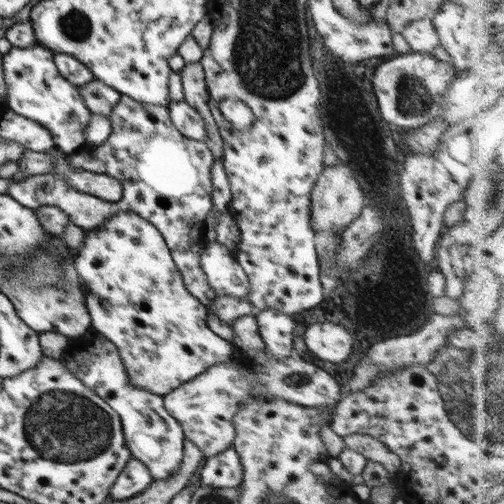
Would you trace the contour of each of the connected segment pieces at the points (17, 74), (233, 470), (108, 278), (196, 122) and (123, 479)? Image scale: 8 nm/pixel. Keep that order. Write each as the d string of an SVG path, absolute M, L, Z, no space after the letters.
M39 45L30 48L12 47L8 53L3 54L7 105L15 114L48 128L54 147L70 155L89 144L85 138L85 129L89 124L91 111L84 103L79 87L68 82L58 71L54 55L53 51Z
M234 448L207 457L200 466L197 479L216 488L237 488L244 477L242 462Z
M120 212L110 216L104 226L86 230L84 243L83 248L76 250L74 265L84 281L91 328L116 345L130 384L164 397L206 372L210 366L230 360L234 354L231 342L220 338L208 327L206 305L186 289L165 238L152 223L134 212Z
M172 101L167 106L174 127L187 138L206 143L209 138L202 114L186 101Z
M131 457L118 474L116 482L110 486L109 498L114 501L128 500L142 493L152 483L153 478L148 467L142 461Z

